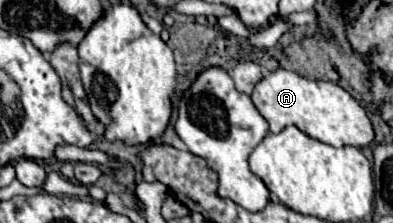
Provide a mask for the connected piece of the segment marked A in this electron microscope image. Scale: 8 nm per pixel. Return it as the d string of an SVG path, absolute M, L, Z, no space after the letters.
M277 69L255 85L251 95L259 113L267 119L271 133L295 125L309 137L333 147L369 147L375 141L375 131L367 111L343 87L327 81L311 81L293 71Z

